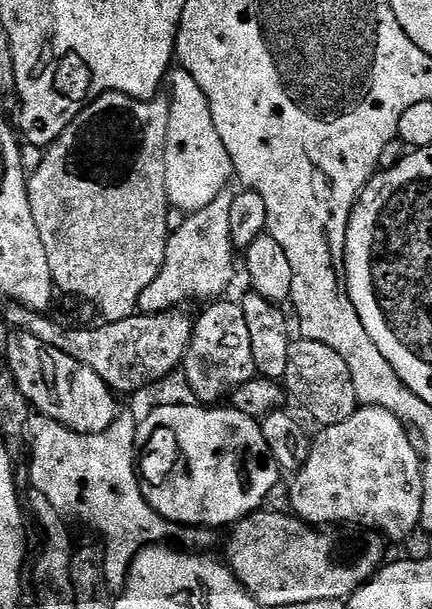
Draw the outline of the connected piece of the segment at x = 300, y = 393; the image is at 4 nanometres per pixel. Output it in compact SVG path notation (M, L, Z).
M293 339L290 358L286 358L286 374L282 384L287 395L291 399L293 396L320 426L346 422L346 418L353 416L358 407L350 366L346 366L338 350L330 350L330 346L322 346L322 342Z

